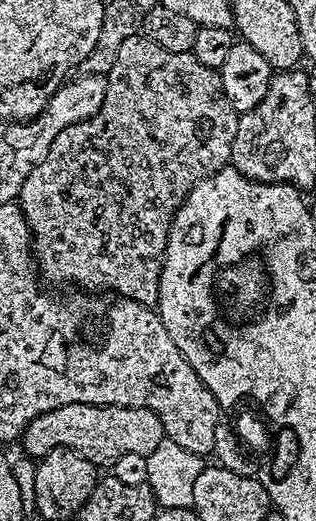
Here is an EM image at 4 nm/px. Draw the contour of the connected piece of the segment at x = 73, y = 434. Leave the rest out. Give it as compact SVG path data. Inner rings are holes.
M69 403L28 421L21 436L21 446L32 459L43 457L54 449L72 449L92 461L96 467L103 467L110 466L121 455L136 453L146 457L164 439L161 419L157 419L157 415L148 409Z

